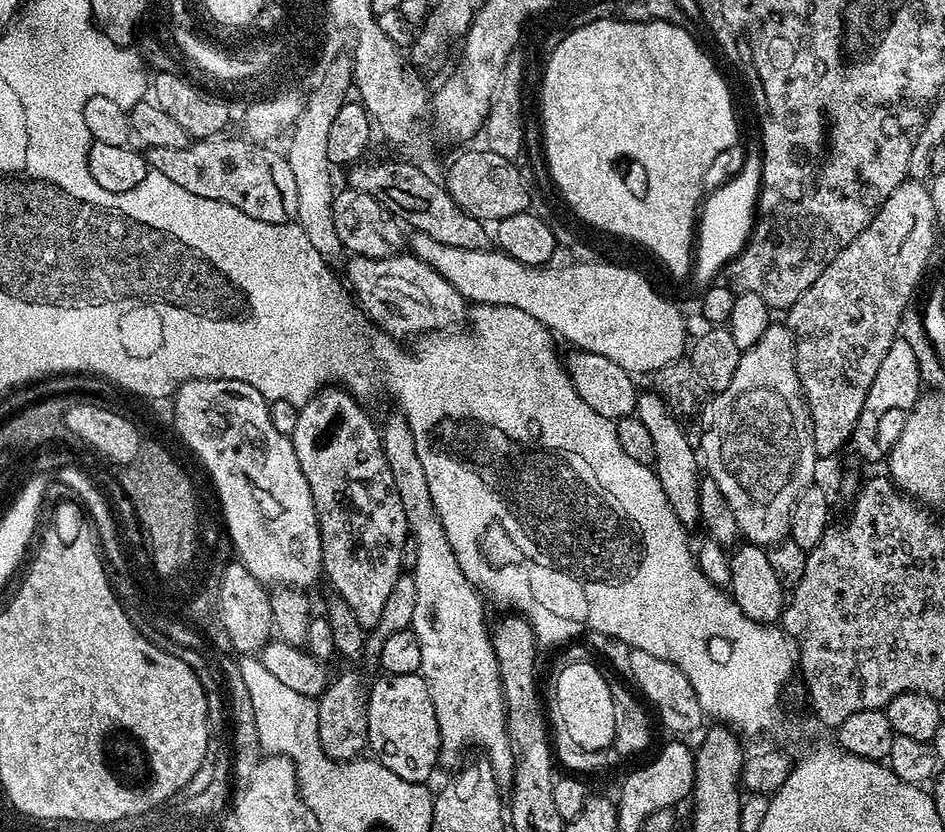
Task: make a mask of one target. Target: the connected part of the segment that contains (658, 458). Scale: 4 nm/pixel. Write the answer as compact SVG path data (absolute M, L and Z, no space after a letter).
M655 390L641 391L636 398L634 413L648 428L654 442L654 462L651 467L656 473L658 482L662 482L662 490L666 490L666 498L670 502L670 510L678 518L678 522L686 530L696 528L700 515L698 514L698 486L702 479L702 468L698 463L698 452L688 441L685 425L670 414L666 402Z

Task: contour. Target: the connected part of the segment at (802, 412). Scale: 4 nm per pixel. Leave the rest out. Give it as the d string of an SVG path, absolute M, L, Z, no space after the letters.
M779 322L769 324L754 346L741 351L738 370L734 370L730 386L715 393L705 403L698 432L698 452L703 467L707 475L718 482L726 502L730 502L730 510L734 510L741 537L749 544L779 544L790 530L790 510L794 510L794 498L802 494L805 486L813 483L815 476L812 475L818 463L812 437L812 419L804 391L800 389L800 379L796 373L796 351L792 332L787 326Z

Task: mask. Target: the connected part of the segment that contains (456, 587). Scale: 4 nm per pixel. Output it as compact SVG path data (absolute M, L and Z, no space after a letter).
M393 414L382 424L382 439L390 474L394 474L394 486L398 486L402 498L402 510L406 510L410 538L418 544L418 562L410 573L415 587L411 629L414 634L418 634L418 642L422 646L422 666L418 674L430 690L430 702L434 702L434 718L438 718L440 764L446 766L454 763L467 748L481 748L485 752L481 753L491 764L497 780L511 781L512 773L516 770L516 754L508 733L508 709L504 707L498 658L492 645L490 620L484 617L481 593L468 581L466 574L462 574L462 566L458 566L458 558L450 546L450 538L446 538L446 530L430 498L426 474L422 471L422 462L418 459L418 450L414 450L414 434L410 434L410 426L403 416Z

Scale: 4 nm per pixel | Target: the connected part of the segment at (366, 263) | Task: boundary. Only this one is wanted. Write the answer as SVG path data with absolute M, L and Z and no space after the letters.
M397 254L386 258L352 256L349 261L348 280L346 276L347 285L354 293L355 299L358 301L365 317L379 331L386 332L389 336L404 342L407 341L407 336L419 338L437 330L448 330L453 326L459 325L456 323L463 316L465 319L466 308L464 312L464 307L466 307L466 301L464 296L458 294L456 287L450 282L446 282L446 278L442 278L442 274L438 274L438 270L434 270L429 264L422 262L416 256L411 254Z

